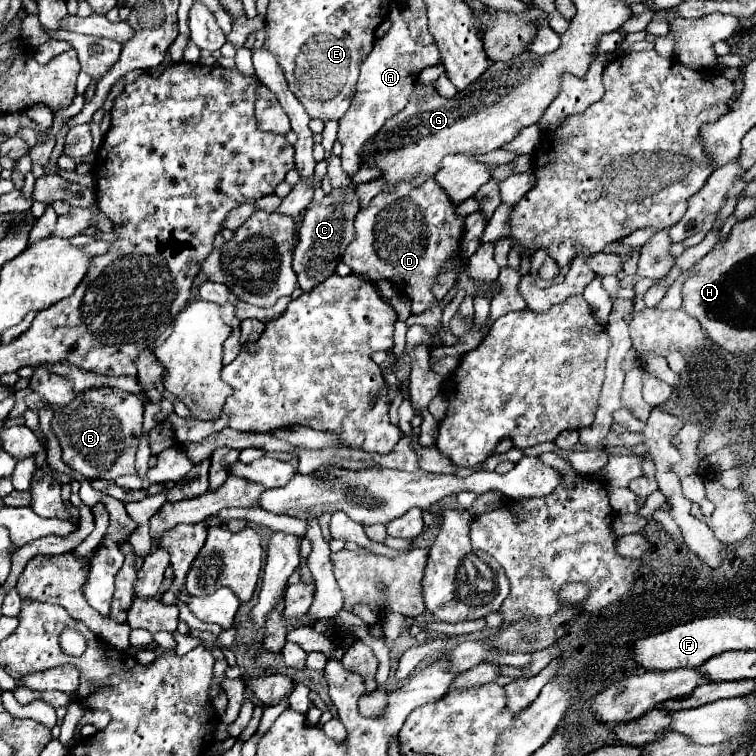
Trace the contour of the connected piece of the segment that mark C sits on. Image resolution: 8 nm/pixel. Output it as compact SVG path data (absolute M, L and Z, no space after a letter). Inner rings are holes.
M333 189L325 199L317 205L313 203L303 213L303 225L299 229L299 243L293 249L293 271L297 273L299 287L309 291L323 283L329 275L333 275L337 263L345 247L353 241L353 219L359 211L359 203L355 199L355 191L351 189Z

